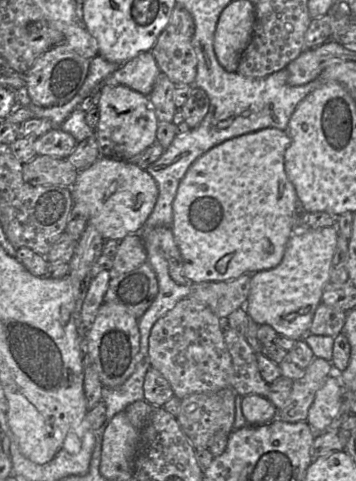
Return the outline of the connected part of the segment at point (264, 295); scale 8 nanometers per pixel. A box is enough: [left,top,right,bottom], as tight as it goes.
[245,226,337,341]

